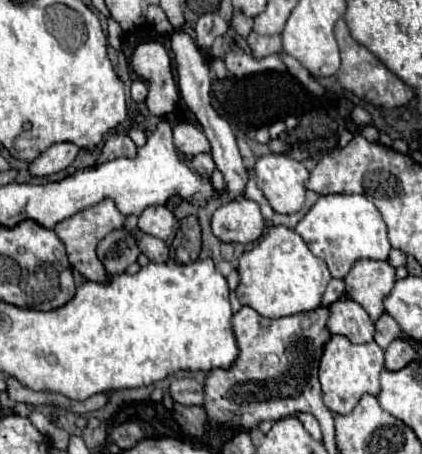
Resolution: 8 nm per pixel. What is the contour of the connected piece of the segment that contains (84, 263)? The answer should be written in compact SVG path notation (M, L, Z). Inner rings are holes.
M108 199L108 201L102 201L102 203L94 205L92 209L84 209L84 211L80 211L80 213L76 213L76 215L72 215L72 217L60 221L60 223L54 227L54 231L56 231L58 237L60 237L60 241L62 241L64 247L66 247L70 265L72 265L78 273L82 273L88 281L98 281L98 283L100 283L100 281L106 281L106 279L108 279L108 273L104 271L104 265L102 265L100 259L96 257L96 245L98 245L98 241L100 241L102 237L106 237L110 231L120 229L120 227L124 225L124 219L126 219L126 217L116 209L114 201Z

